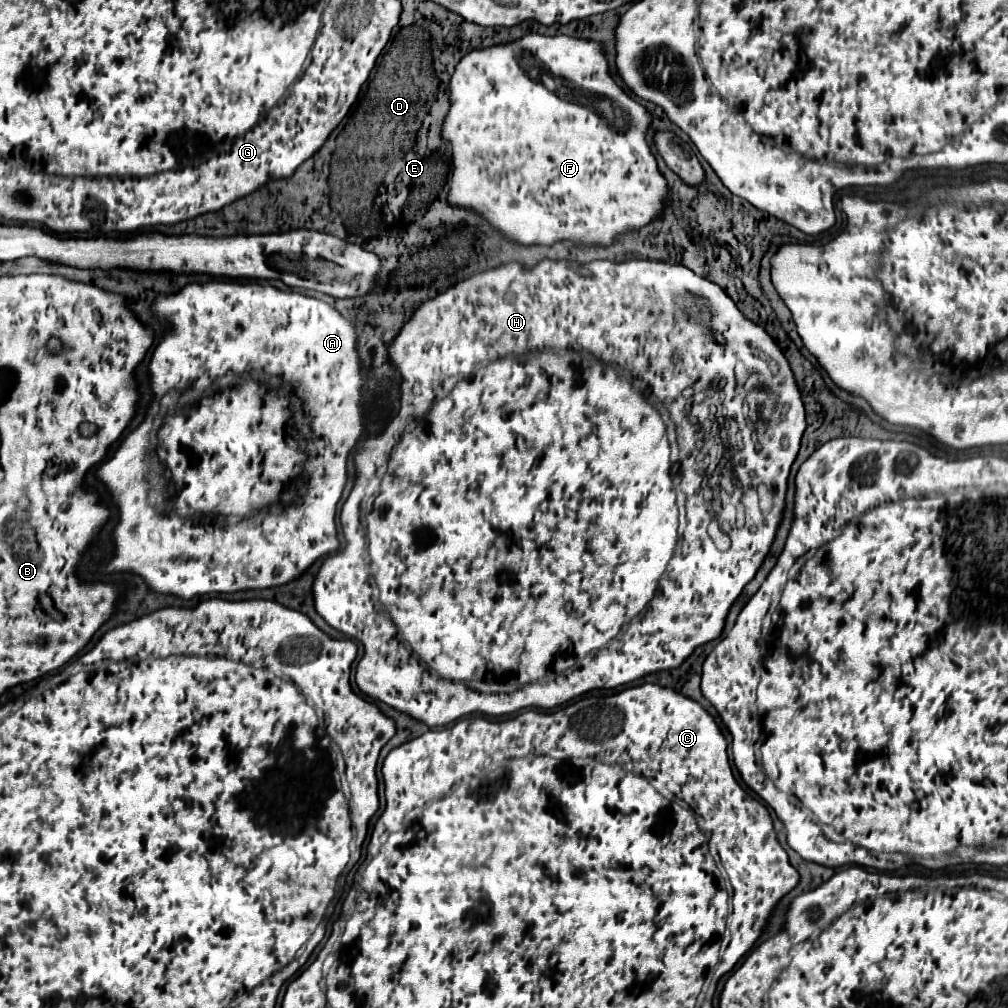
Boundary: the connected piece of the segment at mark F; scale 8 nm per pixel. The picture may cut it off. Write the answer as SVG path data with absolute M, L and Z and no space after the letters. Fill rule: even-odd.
M526 33L520 41L514 41L510 45L498 45L498 47L488 47L488 49L480 49L480 51L470 51L456 65L456 71L450 79L450 101L452 101L452 107L450 107L450 113L442 127L442 137L452 141L452 147L454 147L452 191L450 191L448 201L458 207L478 209L502 235L510 237L512 241L516 241L520 245L534 245L534 243L554 245L556 241L570 239L580 245L594 245L594 243L596 245L612 245L618 235L638 231L640 225L644 227L648 221L652 221L654 217L660 215L662 201L666 195L666 179L660 175L660 171L656 167L656 159L646 141L646 129L652 121L652 115L642 105L634 103L622 91L622 87L608 75L608 63L606 63L600 43L574 39L574 37L566 37L566 35L544 37L538 33Z

